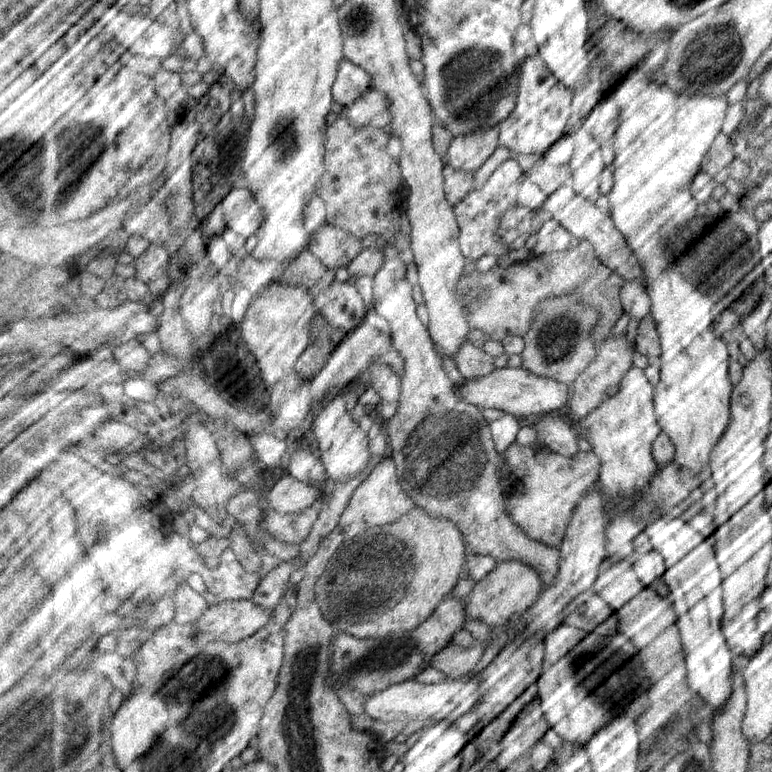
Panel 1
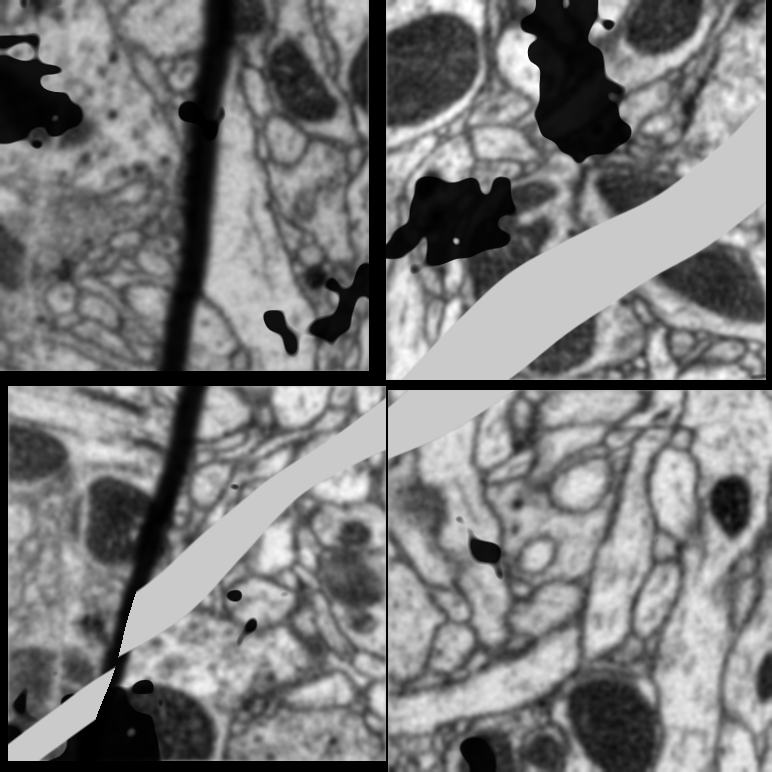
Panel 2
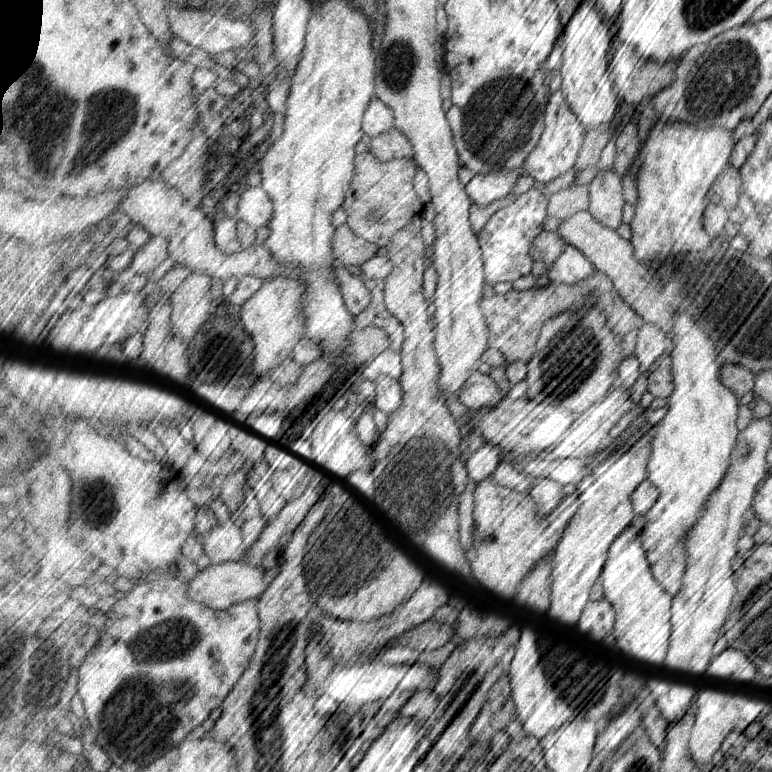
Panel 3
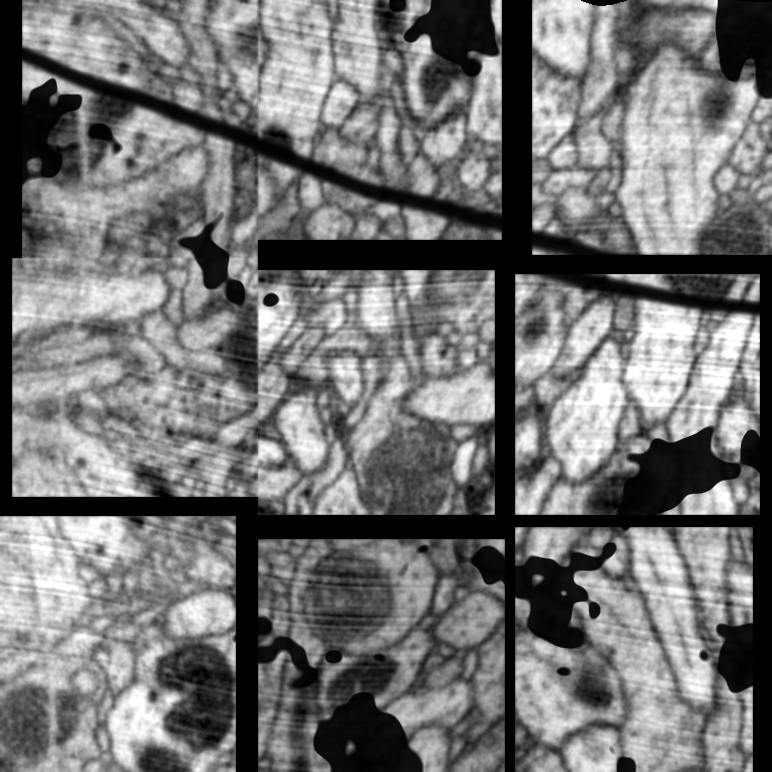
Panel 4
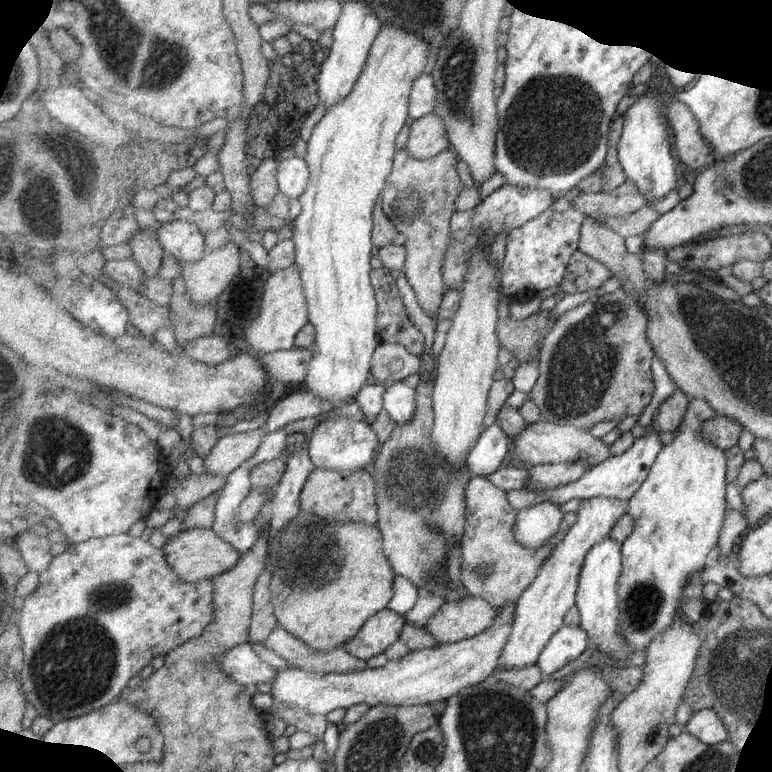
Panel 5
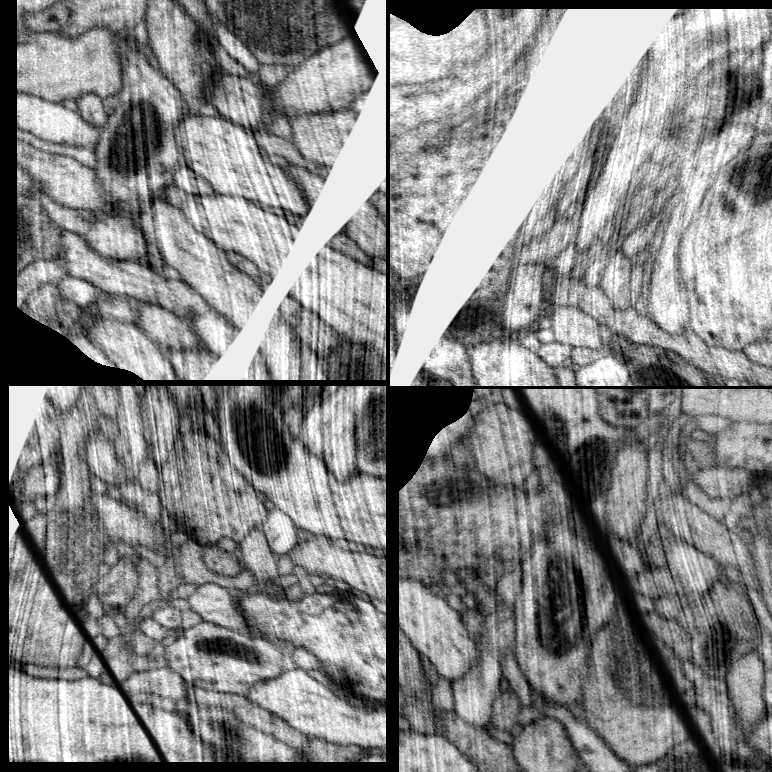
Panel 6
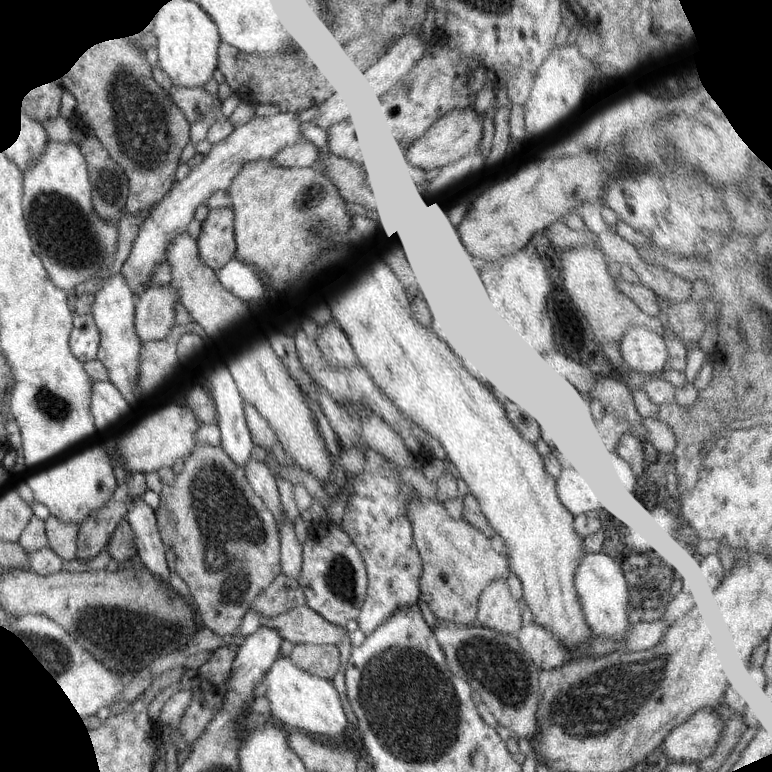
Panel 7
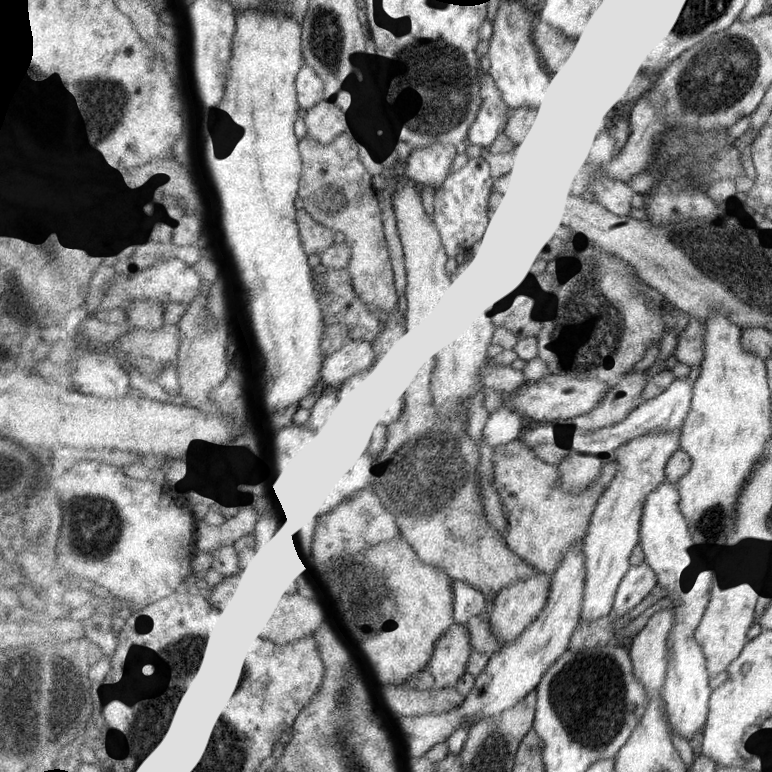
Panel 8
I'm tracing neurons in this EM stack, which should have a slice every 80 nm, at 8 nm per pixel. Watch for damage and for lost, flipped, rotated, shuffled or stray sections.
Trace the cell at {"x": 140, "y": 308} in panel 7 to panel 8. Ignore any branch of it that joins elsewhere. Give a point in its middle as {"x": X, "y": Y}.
{"x": 518, "y": 607}

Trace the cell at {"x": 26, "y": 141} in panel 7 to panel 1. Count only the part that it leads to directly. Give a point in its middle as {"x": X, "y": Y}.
{"x": 615, "y": 752}

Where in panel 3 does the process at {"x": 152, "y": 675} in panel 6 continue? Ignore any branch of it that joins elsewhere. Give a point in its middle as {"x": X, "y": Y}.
{"x": 607, "y": 191}

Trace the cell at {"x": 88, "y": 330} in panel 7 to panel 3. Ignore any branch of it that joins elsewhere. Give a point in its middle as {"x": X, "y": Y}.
{"x": 598, "y": 622}

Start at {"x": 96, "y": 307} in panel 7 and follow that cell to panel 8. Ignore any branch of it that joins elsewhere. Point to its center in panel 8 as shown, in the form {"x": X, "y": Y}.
{"x": 615, "y": 534}

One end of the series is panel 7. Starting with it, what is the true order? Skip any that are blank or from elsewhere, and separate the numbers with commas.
7, 2, 5, 8, 3, 1, 4, 6

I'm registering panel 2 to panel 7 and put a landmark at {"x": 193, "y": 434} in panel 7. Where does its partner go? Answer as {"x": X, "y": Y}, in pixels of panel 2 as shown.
{"x": 563, "y": 399}

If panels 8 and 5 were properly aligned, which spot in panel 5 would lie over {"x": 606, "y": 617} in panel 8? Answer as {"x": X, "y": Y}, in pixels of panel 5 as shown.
{"x": 532, "y": 665}

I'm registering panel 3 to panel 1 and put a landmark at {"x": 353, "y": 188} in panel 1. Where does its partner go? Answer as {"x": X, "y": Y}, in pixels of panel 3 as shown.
{"x": 376, "y": 205}

